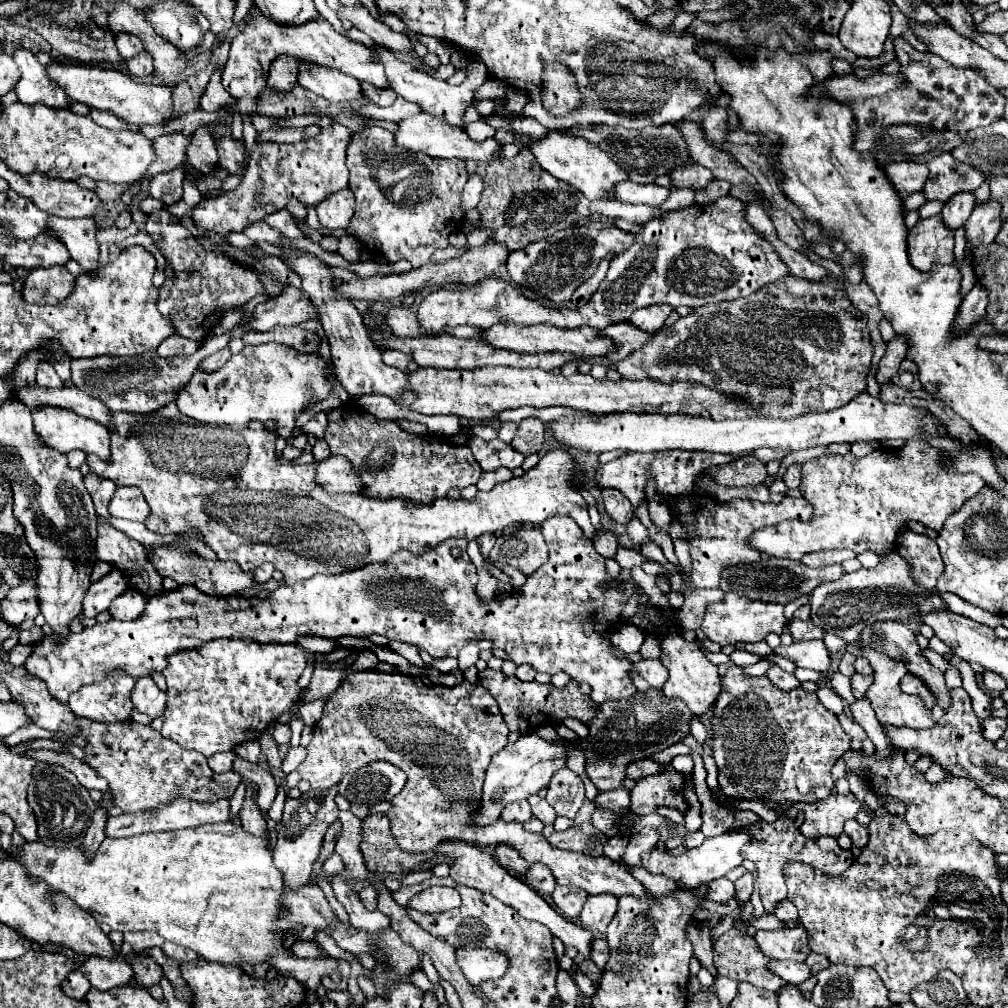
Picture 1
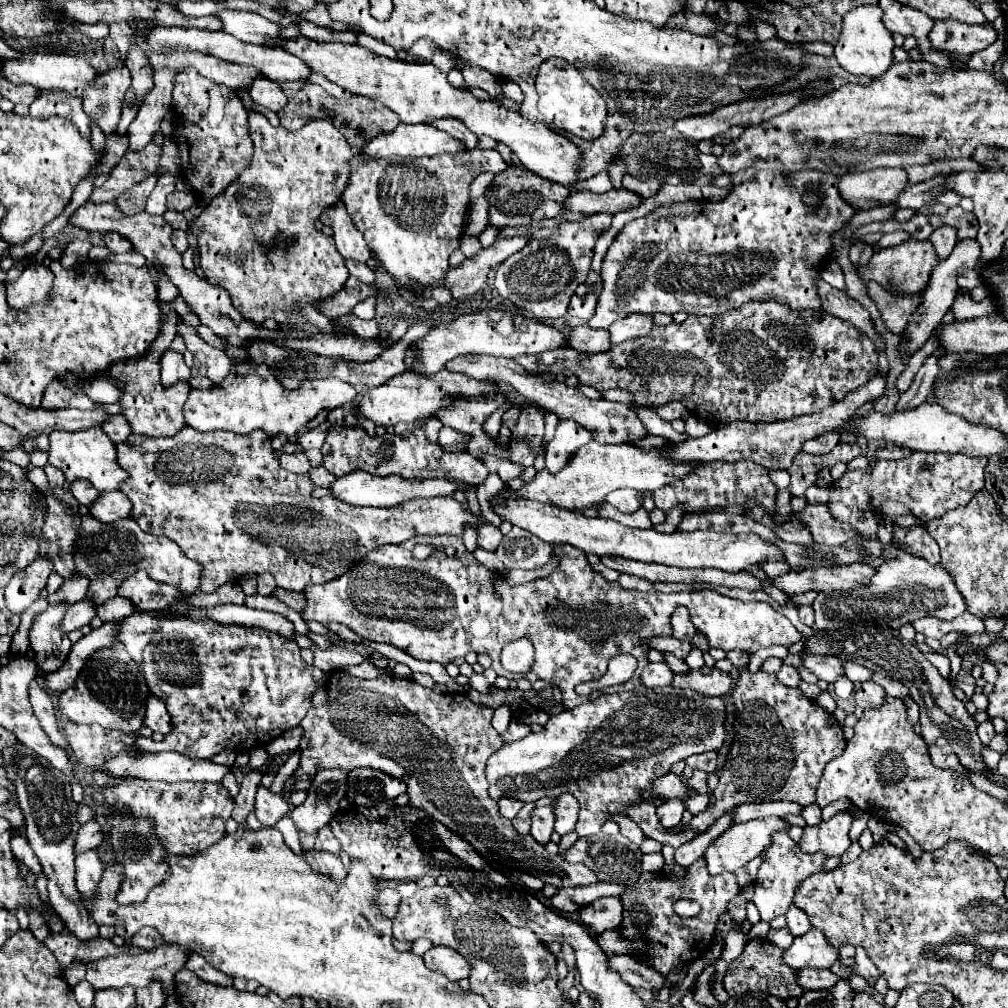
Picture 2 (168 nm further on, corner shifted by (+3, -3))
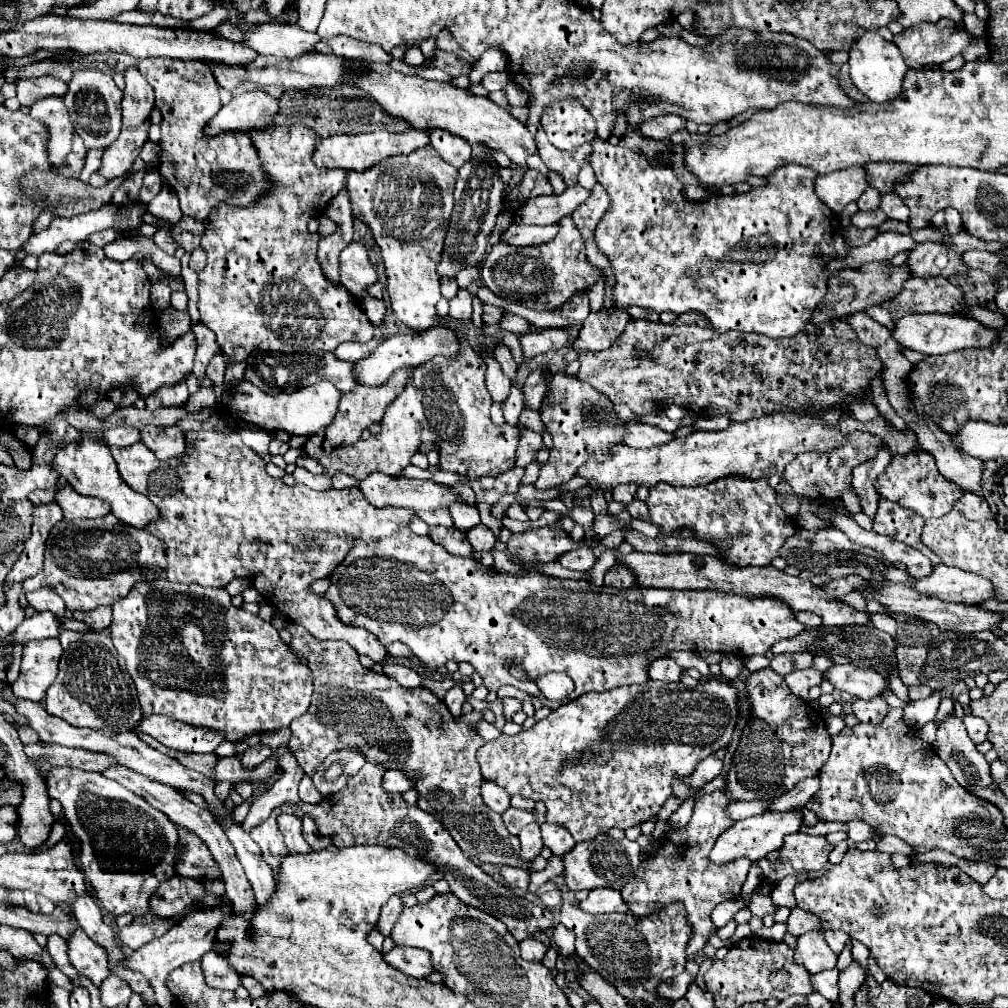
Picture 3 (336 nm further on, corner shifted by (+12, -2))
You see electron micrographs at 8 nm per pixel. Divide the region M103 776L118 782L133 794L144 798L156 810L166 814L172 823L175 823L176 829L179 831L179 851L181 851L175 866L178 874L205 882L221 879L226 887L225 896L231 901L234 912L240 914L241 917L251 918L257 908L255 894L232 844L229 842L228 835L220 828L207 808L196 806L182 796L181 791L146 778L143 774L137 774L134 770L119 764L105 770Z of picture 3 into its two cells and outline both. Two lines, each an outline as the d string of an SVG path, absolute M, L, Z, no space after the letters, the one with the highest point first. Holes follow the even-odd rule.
M116 765L109 770L103 772L103 776L118 782L121 786L124 786L127 790L133 792L168 816L169 820L175 825L182 826L186 830L196 834L197 837L204 841L205 846L208 846L212 857L215 858L215 862L218 864L222 875L221 880L226 887L225 896L229 898L231 904L234 907L234 912L240 914L241 917L251 918L257 908L255 894L252 890L250 882L246 877L244 868L240 865L232 844L229 842L228 835L224 833L224 830L217 824L215 818L207 808L200 808L196 804L187 800L181 791L171 788L171 786L164 785L160 782L153 781L143 774L137 774L134 770L125 768L125 766Z
M176 825L179 831L179 859L176 872L181 876L197 878L200 881L218 881L222 872L212 857L210 849L196 834Z

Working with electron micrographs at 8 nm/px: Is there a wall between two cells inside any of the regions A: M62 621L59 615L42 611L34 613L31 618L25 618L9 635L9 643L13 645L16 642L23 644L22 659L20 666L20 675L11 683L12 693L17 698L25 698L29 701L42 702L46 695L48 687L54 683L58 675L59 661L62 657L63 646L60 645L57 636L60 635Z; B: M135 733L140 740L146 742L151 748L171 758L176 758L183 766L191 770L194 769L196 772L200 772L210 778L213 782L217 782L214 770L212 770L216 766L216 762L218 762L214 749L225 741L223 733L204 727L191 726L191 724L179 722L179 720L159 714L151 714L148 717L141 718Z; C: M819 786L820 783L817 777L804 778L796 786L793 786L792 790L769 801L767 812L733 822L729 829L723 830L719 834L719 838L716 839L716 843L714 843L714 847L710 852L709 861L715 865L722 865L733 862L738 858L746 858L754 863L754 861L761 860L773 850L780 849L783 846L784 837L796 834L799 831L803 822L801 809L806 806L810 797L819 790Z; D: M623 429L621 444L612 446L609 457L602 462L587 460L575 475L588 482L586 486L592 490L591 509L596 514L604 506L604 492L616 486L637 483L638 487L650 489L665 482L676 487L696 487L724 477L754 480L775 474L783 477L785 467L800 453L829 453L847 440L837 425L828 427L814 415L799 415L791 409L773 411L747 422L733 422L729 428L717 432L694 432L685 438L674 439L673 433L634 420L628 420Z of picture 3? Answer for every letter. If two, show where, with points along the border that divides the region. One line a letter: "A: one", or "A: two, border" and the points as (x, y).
A: two, border (56, 637), (31, 640), (23, 645)
B: two, border (136, 729), (155, 737), (164, 745), (176, 750), (188, 752), (211, 751), (213, 753)
C: two, border (800, 810), (783, 811), (767, 811)
D: two, border (673, 437), (665, 444), (652, 445), (650, 447), (633, 448), (629, 445), (621, 444)

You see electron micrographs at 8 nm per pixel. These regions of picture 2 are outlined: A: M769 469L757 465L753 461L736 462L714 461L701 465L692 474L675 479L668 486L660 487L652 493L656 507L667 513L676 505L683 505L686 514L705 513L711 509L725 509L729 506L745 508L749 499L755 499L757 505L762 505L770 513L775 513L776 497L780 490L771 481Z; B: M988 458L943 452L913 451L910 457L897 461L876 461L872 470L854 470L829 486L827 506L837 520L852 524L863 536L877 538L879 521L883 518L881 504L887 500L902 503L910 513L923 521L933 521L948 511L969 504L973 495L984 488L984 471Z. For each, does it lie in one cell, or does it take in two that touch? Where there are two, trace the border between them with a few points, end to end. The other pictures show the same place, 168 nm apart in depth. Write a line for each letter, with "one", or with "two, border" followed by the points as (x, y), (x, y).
A: one
B: one

